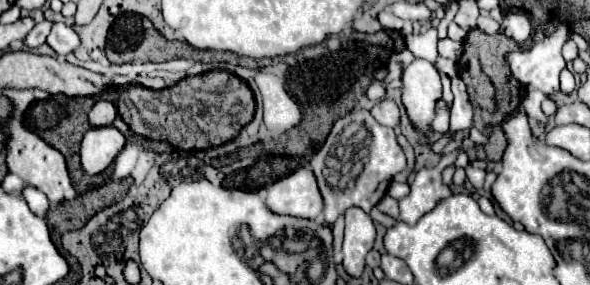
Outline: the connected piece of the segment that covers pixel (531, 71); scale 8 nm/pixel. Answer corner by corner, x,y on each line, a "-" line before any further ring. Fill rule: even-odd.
559,25
553,35
535,43
531,49
507,53
511,75
527,89
537,89
545,95
559,91
559,73
567,67
561,57
561,47
569,37
569,29

